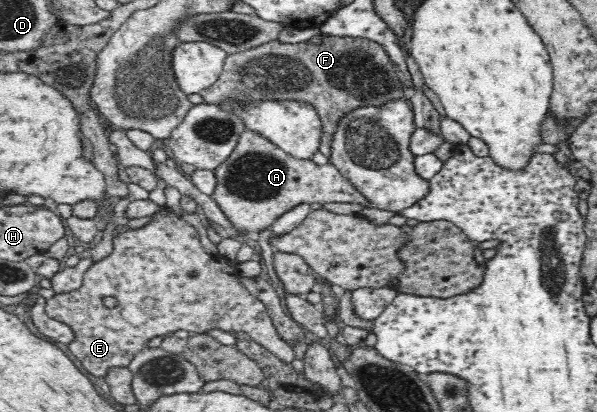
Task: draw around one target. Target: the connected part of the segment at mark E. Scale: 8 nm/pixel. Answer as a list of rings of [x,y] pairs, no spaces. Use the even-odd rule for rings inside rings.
[[[157,212],[149,224],[115,234],[113,252],[93,263],[80,288],[48,299],[45,311],[72,328],[74,340],[67,346],[94,376],[103,377],[113,367],[127,367],[134,355],[147,347],[148,340],[176,330],[242,330],[282,362],[291,364],[294,350],[278,337],[265,304],[248,293],[238,276],[236,264],[206,252],[197,229],[188,221]],[[105,296],[113,296],[118,304],[108,309],[102,303]]]

